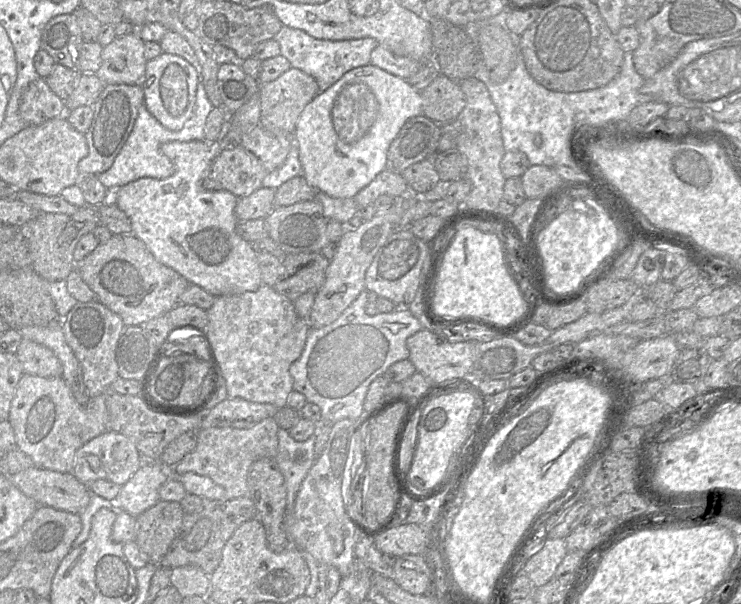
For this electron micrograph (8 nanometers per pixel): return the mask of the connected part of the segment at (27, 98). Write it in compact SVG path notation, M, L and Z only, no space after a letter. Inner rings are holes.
M41 77L29 83L19 104L19 115L28 126L40 125L65 113L65 101Z

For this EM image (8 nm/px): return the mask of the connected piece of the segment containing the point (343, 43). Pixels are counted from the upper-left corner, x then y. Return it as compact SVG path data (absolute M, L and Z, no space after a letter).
M282 25L273 38L280 46L280 55L285 57L292 68L311 75L319 86L320 93L330 88L348 71L370 64L370 55L378 45L374 38L353 40L316 39L302 30Z

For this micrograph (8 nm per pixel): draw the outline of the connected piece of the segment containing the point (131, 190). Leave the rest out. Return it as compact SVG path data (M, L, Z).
M256 93L230 115L230 128L223 140L169 141L162 144L161 152L175 167L171 176L165 179L139 178L108 193L110 197L108 200L113 201L129 217L132 225L131 233L144 242L158 262L172 268L190 284L203 288L215 297L255 291L263 284L256 247L237 233L239 220L235 215L235 207L239 198L229 191L208 191L201 186L203 178L219 152L226 147L240 145L243 136L259 125L259 121L260 95Z

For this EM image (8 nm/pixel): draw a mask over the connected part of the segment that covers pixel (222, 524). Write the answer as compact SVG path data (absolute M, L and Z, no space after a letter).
M186 493L180 505L183 511L181 528L161 559L160 567L174 569L194 566L210 575L219 565L223 548L233 532L242 523L257 517L255 504L248 495L229 500L212 500Z

